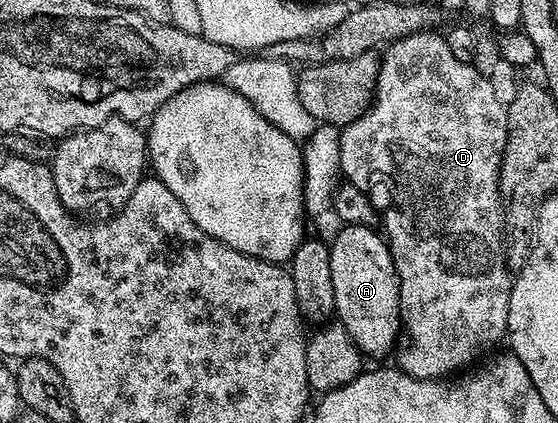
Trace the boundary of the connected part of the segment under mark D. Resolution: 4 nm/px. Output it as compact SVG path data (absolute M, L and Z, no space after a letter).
M425 32L408 35L391 43L383 51L372 105L368 107L365 114L358 116L358 120L354 120L349 126L340 130L340 173L353 186L366 194L372 202L372 207L377 210L382 226L384 222L382 234L396 260L396 274L400 278L402 334L405 339L408 337L408 343L404 347L403 345L399 347L399 350L401 349L399 369L415 378L444 380L471 367L477 360L483 359L489 353L487 350L499 338L505 337L508 329L508 309L514 274L508 269L506 261L505 199L500 193L500 165L504 159L504 149L508 140L506 102L505 99L500 99L500 94L496 91L495 84L492 83L493 79L489 75L479 74L472 63L456 59L454 52L450 52L447 37L443 33L438 33Z

